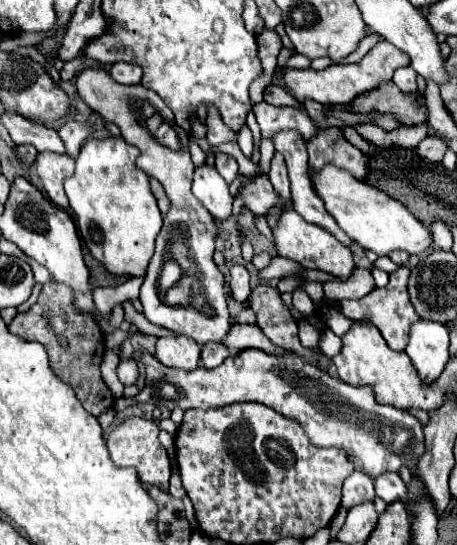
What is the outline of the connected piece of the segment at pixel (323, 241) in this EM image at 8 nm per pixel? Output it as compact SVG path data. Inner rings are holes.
M295 209L281 211L281 215L277 217L277 225L271 231L273 231L273 245L275 245L277 255L293 259L299 265L303 265L305 269L319 269L319 271L329 273L329 275L339 277L339 279L351 277L351 273L355 269L351 251L345 249L345 245L341 245L325 229L321 229L317 225L311 225L305 219L301 219L301 215L297 215Z

